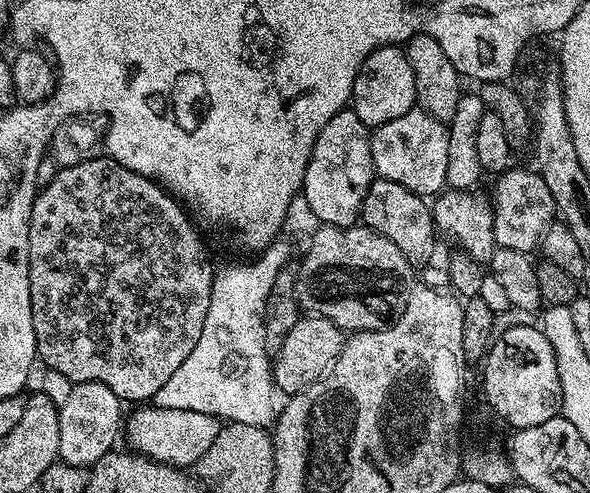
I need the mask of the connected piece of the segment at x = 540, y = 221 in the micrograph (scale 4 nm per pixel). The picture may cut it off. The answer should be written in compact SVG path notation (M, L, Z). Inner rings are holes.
M509 168L495 179L496 191L490 194L494 216L494 240L499 248L514 248L528 254L540 245L542 232L557 217L554 196L546 188L546 180L535 169L516 170Z

